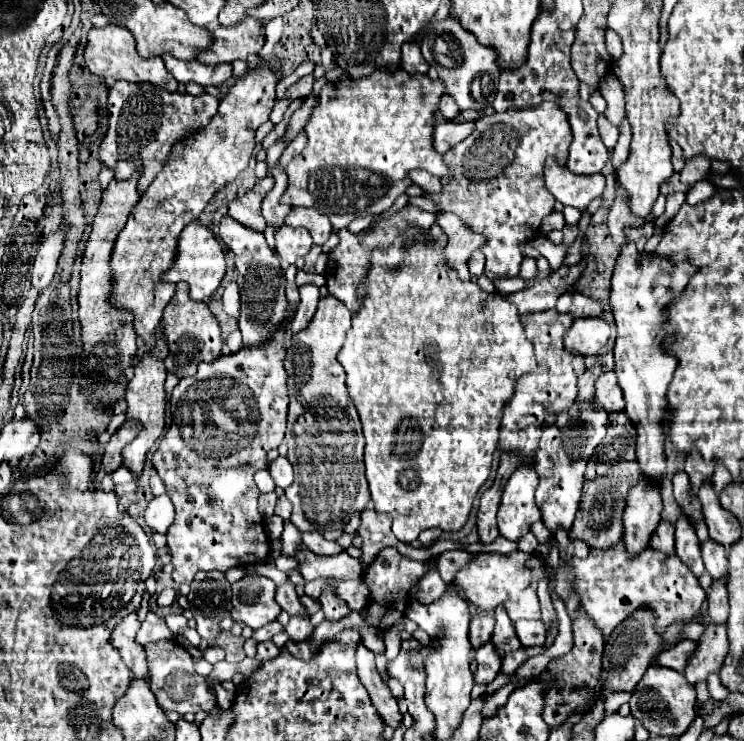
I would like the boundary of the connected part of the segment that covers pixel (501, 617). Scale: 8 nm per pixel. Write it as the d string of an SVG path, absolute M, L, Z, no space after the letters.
M503 608L495 610L495 630L493 630L491 642L495 644L495 650L497 650L497 654L501 658L507 656L507 654L517 652L521 648L521 642L517 640L513 622L509 620L509 616L507 616L507 612Z

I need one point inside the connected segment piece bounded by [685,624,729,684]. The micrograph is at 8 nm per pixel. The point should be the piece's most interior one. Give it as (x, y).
(714, 644)

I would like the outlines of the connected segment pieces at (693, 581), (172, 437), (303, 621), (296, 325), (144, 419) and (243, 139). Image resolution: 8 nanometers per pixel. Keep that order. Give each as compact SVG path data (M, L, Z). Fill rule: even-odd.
M621 542L615 548L609 548L609 552L591 550L585 560L577 558L571 560L569 566L557 568L553 588L565 600L571 618L581 602L595 620L597 628L601 628L605 640L611 636L617 624L639 606L654 610L657 614L655 632L663 634L673 622L693 618L701 610L701 604L707 596L699 586L699 580L677 556L661 556L661 552L647 548L637 558L629 558ZM571 588L577 588L577 594Z
M283 322L259 348L241 348L235 354L219 356L213 362L203 362L193 378L181 378L173 390L169 400L173 422L153 454L153 466L175 506L175 520L167 530L167 546L175 566L171 576L177 584L189 584L197 570L225 572L233 566L259 564L269 556L271 542L263 526L263 516L257 510L259 490L253 482L253 474L267 468L267 452L277 448L285 434L289 402L287 376L283 368L287 324L289 322ZM223 416L227 418L227 436L219 434L219 424L211 424L211 418Z
M293 616L289 620L289 624L285 626L285 632L295 642L301 642L301 640L309 638L309 634L313 632L313 626L309 624L309 616Z
M313 284L301 286L299 288L299 294L301 294L301 300L297 304L297 312L295 312L293 322L289 324L289 328L291 328L293 334L305 330L305 326L313 318L313 312L317 310L317 302L319 302L319 288L313 286Z
M159 340L153 350L143 358L139 360L139 364L133 368L133 378L127 382L127 392L125 392L125 400L127 400L127 410L125 410L125 416L129 420L137 420L139 424L143 424L141 432L137 434L137 438L127 444L123 448L123 466L129 468L129 472L133 474L133 478L137 480L143 472L143 462L145 462L145 456L147 452L151 450L153 442L159 438L159 434L163 432L165 428L165 404L167 404L167 398L165 398L165 392L163 392L163 384L165 384L165 366L163 366L163 360L167 356L167 346L163 340Z
M263 64L241 76L221 98L219 114L201 132L189 136L183 146L173 150L169 164L157 174L147 192L135 204L125 228L119 232L111 252L111 292L109 304L133 314L133 328L139 338L153 334L161 324L161 314L173 298L175 284L161 284L159 276L173 262L173 248L181 230L195 222L213 194L247 168L255 150L255 128L269 120L275 104L277 76Z

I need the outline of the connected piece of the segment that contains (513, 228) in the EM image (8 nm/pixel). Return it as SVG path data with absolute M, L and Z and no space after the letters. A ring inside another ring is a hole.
M553 102L539 104L531 110L507 110L503 114L483 116L475 122L475 130L449 152L443 154L447 168L451 170L449 178L443 178L443 190L439 194L425 194L425 198L433 200L439 214L453 212L463 224L475 232L485 236L485 244L481 252L485 254L485 276L491 280L497 278L515 278L519 274L519 266L523 260L521 244L529 242L537 230L539 220L551 214L555 198L545 190L543 184L543 166L547 158L555 158L559 166L565 166L571 144L569 122L565 120L565 112L557 108Z

